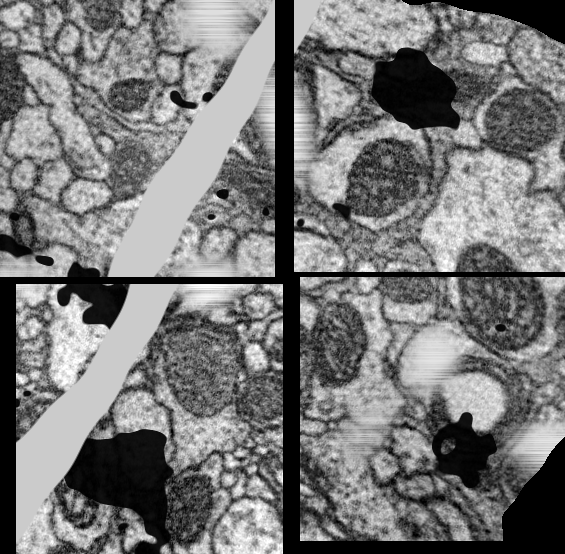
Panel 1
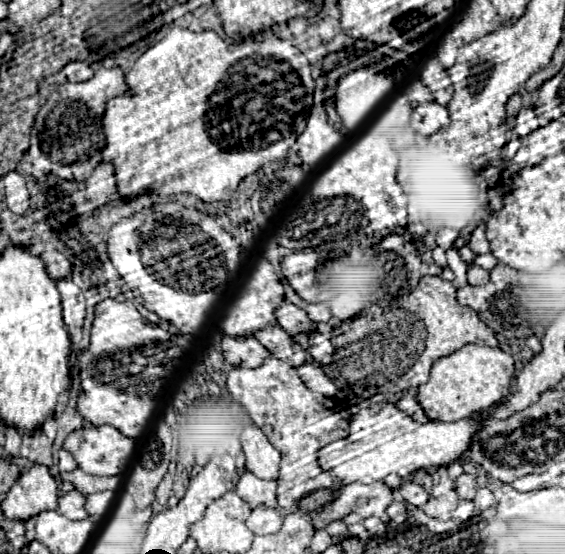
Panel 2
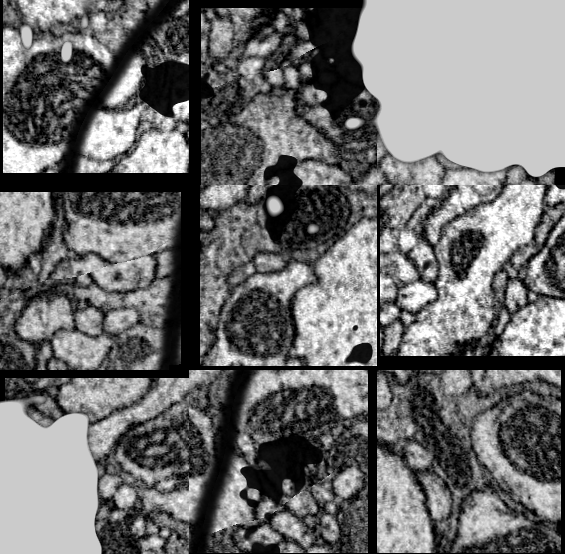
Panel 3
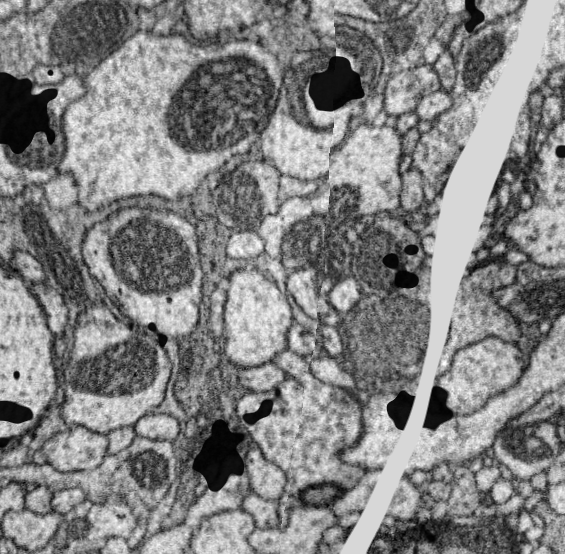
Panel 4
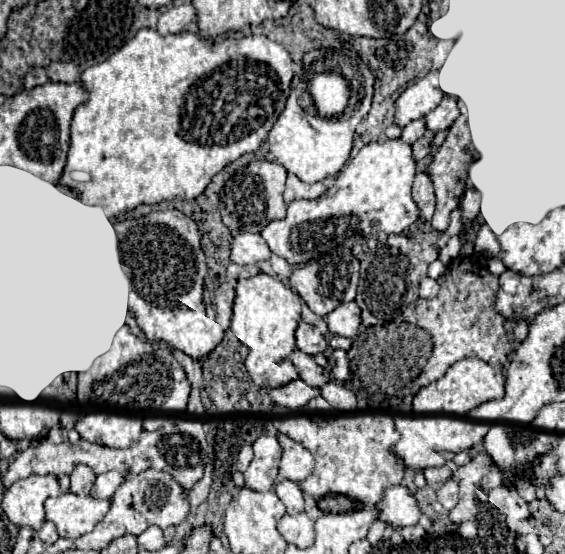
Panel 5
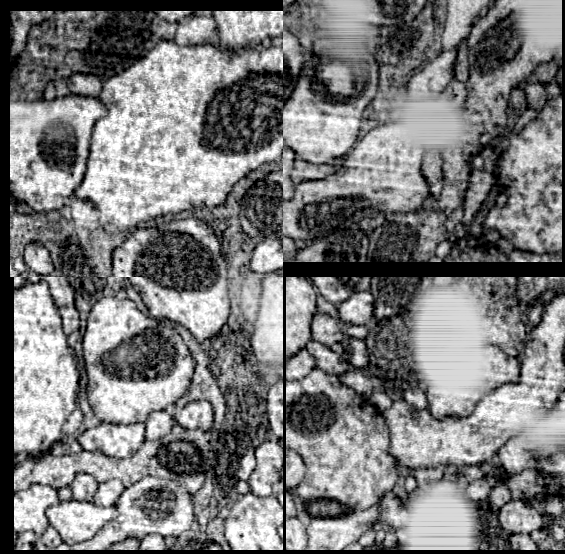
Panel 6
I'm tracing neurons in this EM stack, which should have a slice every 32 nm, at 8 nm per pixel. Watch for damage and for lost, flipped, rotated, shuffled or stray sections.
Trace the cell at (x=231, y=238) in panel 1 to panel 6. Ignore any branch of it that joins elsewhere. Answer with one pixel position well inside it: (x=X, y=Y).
(x=302, y=362)

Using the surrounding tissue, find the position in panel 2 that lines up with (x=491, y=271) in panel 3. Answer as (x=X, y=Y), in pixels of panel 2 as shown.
(x=506, y=95)

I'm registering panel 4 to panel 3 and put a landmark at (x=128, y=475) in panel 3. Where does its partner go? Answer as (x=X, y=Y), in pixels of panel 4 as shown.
(x=504, y=467)

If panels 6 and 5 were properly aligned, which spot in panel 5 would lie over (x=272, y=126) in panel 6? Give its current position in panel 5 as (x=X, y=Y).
(x=252, y=117)

